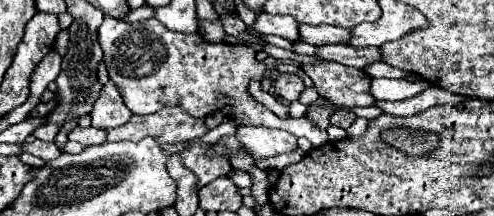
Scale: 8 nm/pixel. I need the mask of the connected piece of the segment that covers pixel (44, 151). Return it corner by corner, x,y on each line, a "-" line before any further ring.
35,140
33,144
29,144
27,152
35,154
35,156
39,156
43,160
55,160
61,154
59,148
53,142
41,142
41,140

